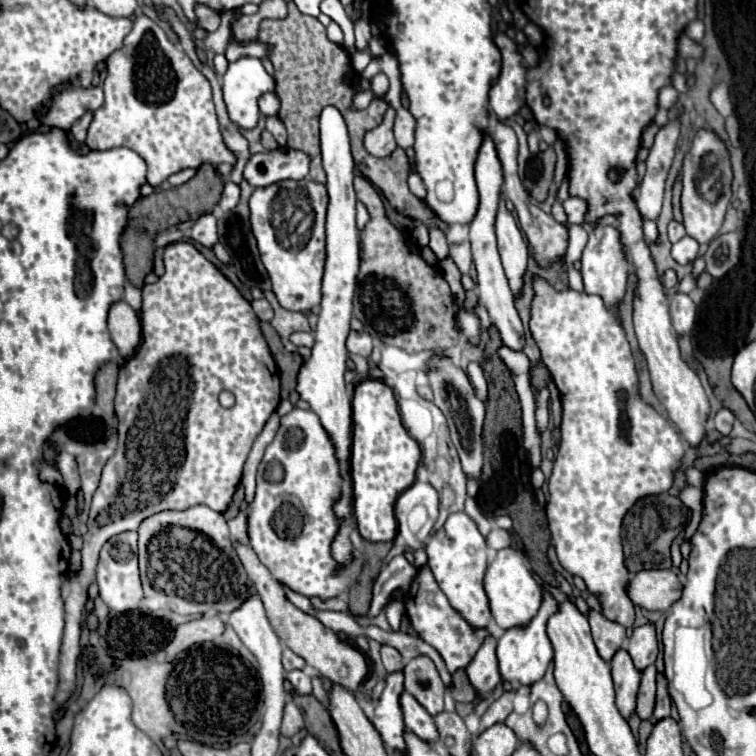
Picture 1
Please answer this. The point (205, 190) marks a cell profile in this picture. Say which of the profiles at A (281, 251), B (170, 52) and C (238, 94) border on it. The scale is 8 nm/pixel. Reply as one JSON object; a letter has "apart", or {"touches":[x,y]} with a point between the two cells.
{"A":"apart","B":{"touches":[206,163]},"C":"apart"}

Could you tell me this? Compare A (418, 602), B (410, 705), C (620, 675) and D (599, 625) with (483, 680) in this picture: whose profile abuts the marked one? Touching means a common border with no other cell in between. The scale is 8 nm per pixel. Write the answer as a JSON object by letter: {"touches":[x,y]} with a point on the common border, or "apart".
{"A":{"touches":[477,650]},"B":"apart","C":"apart","D":"apart"}

